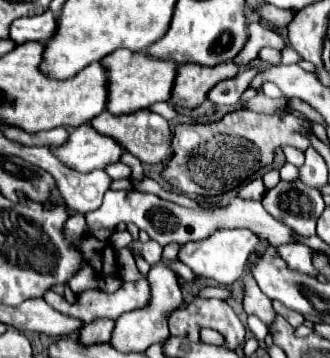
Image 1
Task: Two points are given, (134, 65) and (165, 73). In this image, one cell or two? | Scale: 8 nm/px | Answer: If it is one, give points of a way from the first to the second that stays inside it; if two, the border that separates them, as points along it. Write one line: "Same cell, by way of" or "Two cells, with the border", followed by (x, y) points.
Same cell, by way of (150, 65)

